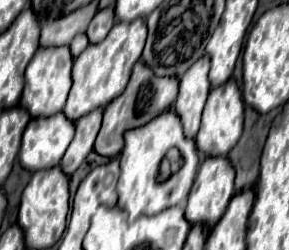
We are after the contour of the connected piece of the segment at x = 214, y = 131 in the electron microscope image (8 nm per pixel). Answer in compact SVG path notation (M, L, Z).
M229 79L223 85L211 87L207 105L203 107L201 127L195 137L199 151L203 151L205 155L227 155L233 149L233 145L239 141L239 135L243 131L243 109L245 109L245 103L241 97L241 89L233 79Z

